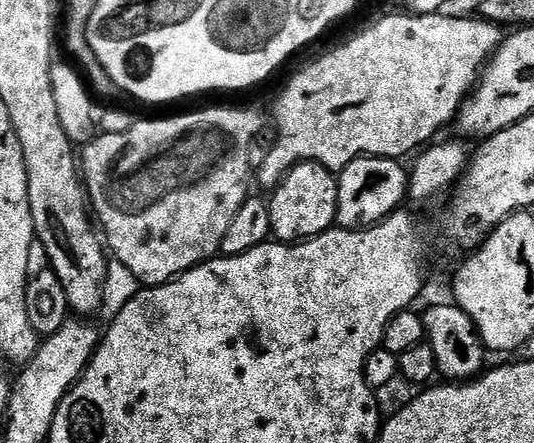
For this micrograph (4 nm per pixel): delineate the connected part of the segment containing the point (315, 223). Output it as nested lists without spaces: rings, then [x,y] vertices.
[[[303,161],[294,166],[269,198],[272,215],[271,234],[279,242],[297,243],[311,237],[319,237],[331,228],[338,219],[338,178],[323,165]]]

